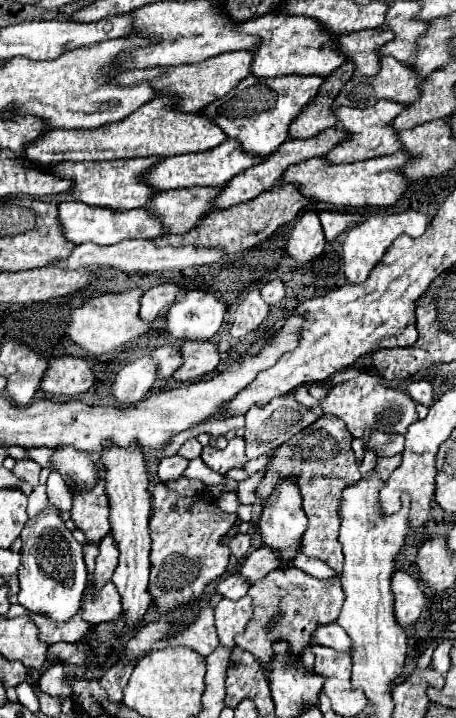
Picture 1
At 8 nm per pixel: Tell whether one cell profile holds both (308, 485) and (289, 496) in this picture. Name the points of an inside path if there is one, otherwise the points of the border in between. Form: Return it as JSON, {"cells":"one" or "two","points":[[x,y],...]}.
{"cells":"two","points":[[270,499],[271,495],[275,492],[275,487],[279,483],[282,483],[285,479],[295,480],[302,497],[302,508],[304,511]]}

